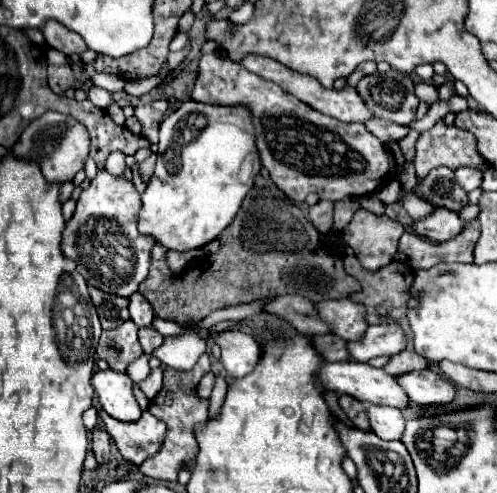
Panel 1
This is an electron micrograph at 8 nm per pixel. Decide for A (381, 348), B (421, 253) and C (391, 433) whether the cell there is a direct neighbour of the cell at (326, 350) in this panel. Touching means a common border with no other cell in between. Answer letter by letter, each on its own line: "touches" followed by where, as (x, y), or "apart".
A: touches (347, 350)
B: apart
C: apart

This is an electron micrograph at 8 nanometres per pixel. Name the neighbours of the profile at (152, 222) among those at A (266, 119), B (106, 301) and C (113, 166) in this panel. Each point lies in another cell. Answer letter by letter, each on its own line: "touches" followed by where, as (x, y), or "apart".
A: touches (252, 120)
B: apart
C: apart

